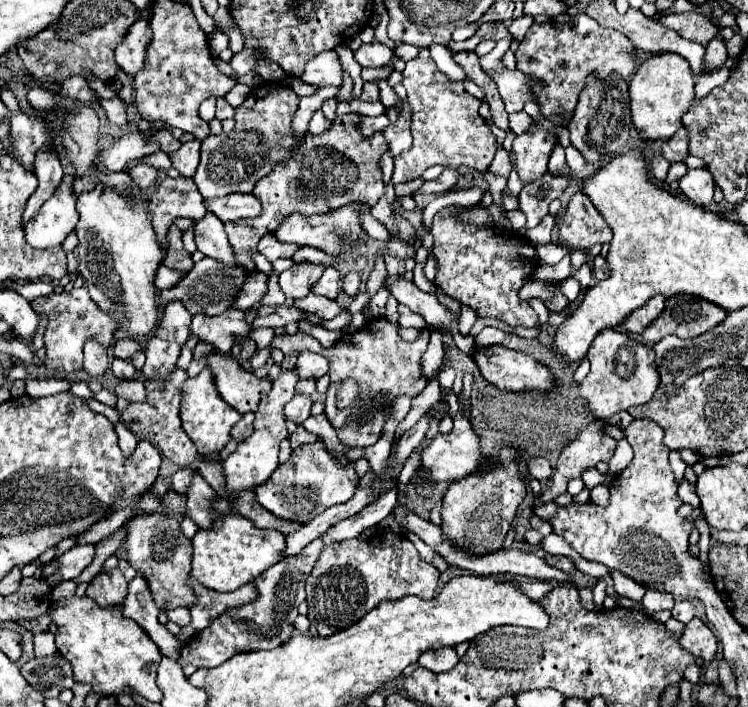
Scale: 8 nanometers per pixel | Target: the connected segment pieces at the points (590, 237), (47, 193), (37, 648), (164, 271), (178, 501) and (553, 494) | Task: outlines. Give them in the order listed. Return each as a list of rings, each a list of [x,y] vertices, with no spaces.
[[[584,193],[570,199],[560,217],[560,243],[570,249],[590,249],[596,243],[610,243],[612,231]]]
[[[46,147],[36,153],[34,173],[38,177],[38,189],[28,199],[28,205],[24,211],[24,223],[28,223],[34,217],[34,213],[42,207],[42,203],[52,197],[54,189],[60,185],[60,181],[64,177],[64,169],[60,165],[56,147]]]
[[[51,632],[34,634],[34,653],[38,658],[48,655],[54,655],[58,649],[53,642],[53,634]]]
[[[160,265],[158,267],[158,271],[156,271],[156,289],[170,289],[170,287],[174,287],[178,281],[180,281],[180,277],[184,277],[182,273],[178,273],[178,271],[170,271],[168,267],[164,267],[164,265]]]
[[[168,491],[168,495],[164,495],[164,499],[162,499],[168,507],[170,507],[170,511],[174,511],[174,513],[184,513],[184,495],[176,495],[174,491]]]
[[[600,421],[590,423],[562,451],[548,489],[534,501],[534,505],[544,505],[544,503],[554,501],[558,495],[566,493],[570,479],[582,477],[582,473],[588,471],[598,461],[608,463],[612,459],[614,449],[616,449],[616,441],[608,435],[602,435],[602,431],[600,431],[602,427],[604,427],[604,423],[600,423]]]

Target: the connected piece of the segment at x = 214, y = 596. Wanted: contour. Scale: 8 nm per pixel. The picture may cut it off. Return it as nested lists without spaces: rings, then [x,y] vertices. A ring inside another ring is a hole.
[[[190,577],[190,583],[192,583],[194,595],[198,597],[198,603],[194,603],[194,607],[190,607],[190,624],[182,627],[176,635],[176,638],[182,643],[200,633],[195,631],[202,631],[204,627],[210,627],[210,623],[226,609],[240,607],[240,605],[256,599],[256,595],[258,595],[252,583],[240,587],[238,591],[232,591],[232,593],[220,593],[220,591],[202,587],[202,583],[198,583],[194,577]]]

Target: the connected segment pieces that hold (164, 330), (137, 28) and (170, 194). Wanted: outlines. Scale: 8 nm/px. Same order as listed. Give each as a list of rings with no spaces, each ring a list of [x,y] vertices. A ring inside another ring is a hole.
[[[168,303],[164,307],[158,327],[152,331],[146,345],[146,363],[142,367],[144,379],[166,379],[174,371],[182,345],[190,335],[192,315],[182,303]]]
[[[138,13],[138,19],[128,27],[122,43],[116,47],[116,63],[122,67],[124,73],[134,75],[144,67],[146,47],[152,39],[152,31],[148,27],[148,19]]]
[[[162,179],[148,199],[148,215],[162,249],[166,251],[166,231],[178,217],[202,219],[206,205],[192,179]]]

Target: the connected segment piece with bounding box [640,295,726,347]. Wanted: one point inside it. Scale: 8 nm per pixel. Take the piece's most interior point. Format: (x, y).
(686, 316)

